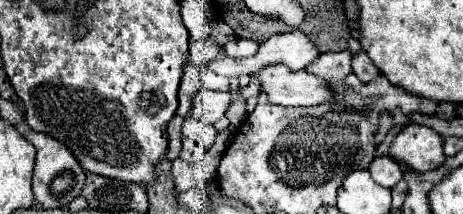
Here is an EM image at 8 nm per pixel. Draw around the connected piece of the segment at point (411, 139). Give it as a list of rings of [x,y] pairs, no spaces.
[[[408,124],[392,142],[392,158],[406,162],[416,172],[438,170],[444,162],[444,142],[442,136],[432,128]]]

